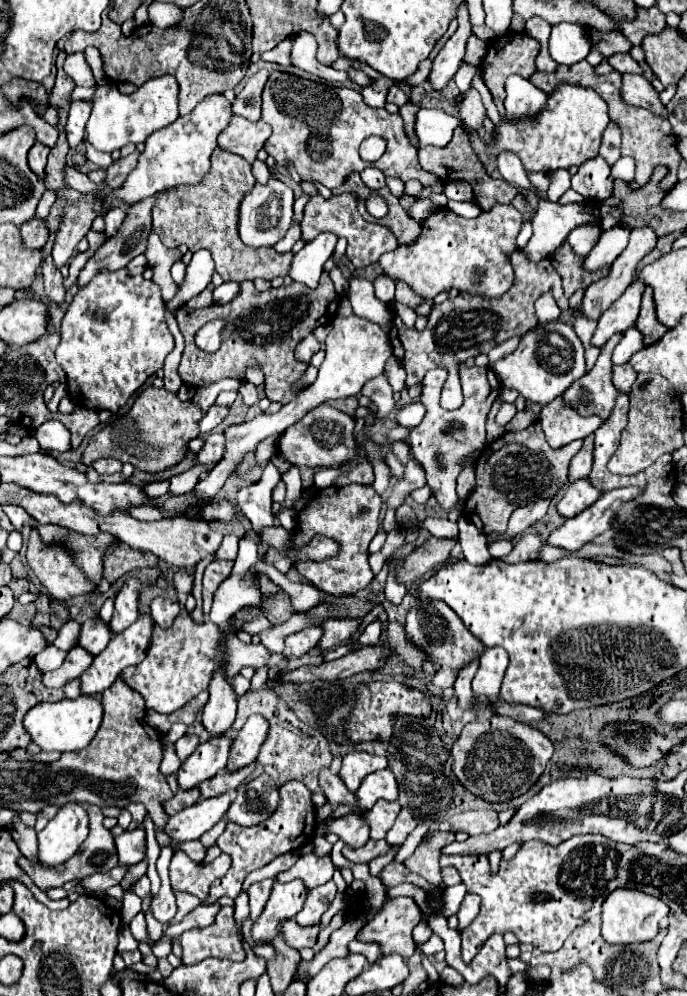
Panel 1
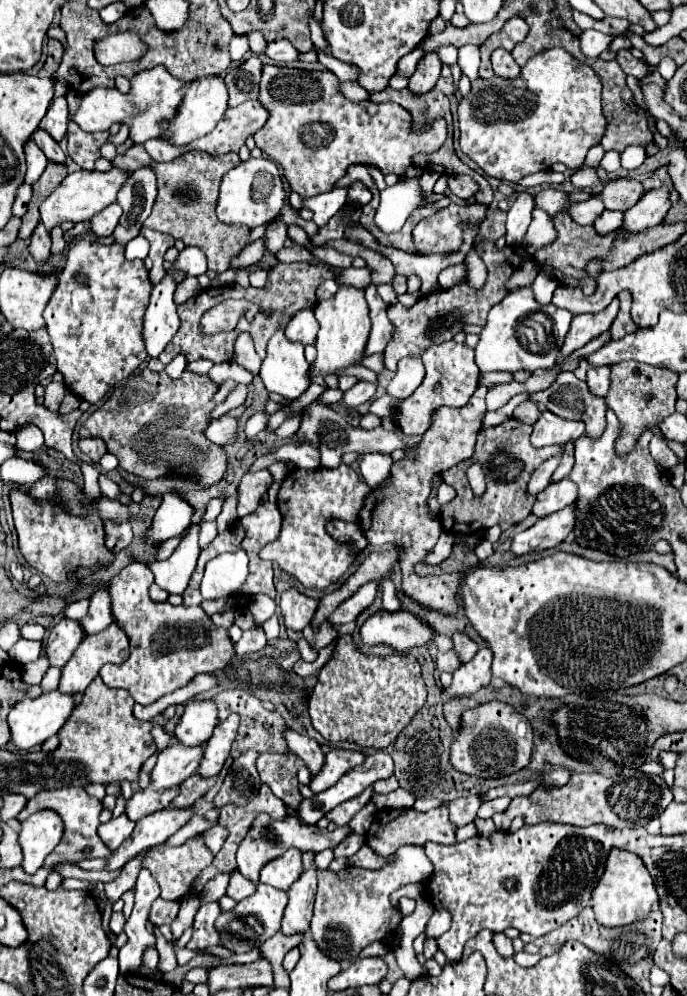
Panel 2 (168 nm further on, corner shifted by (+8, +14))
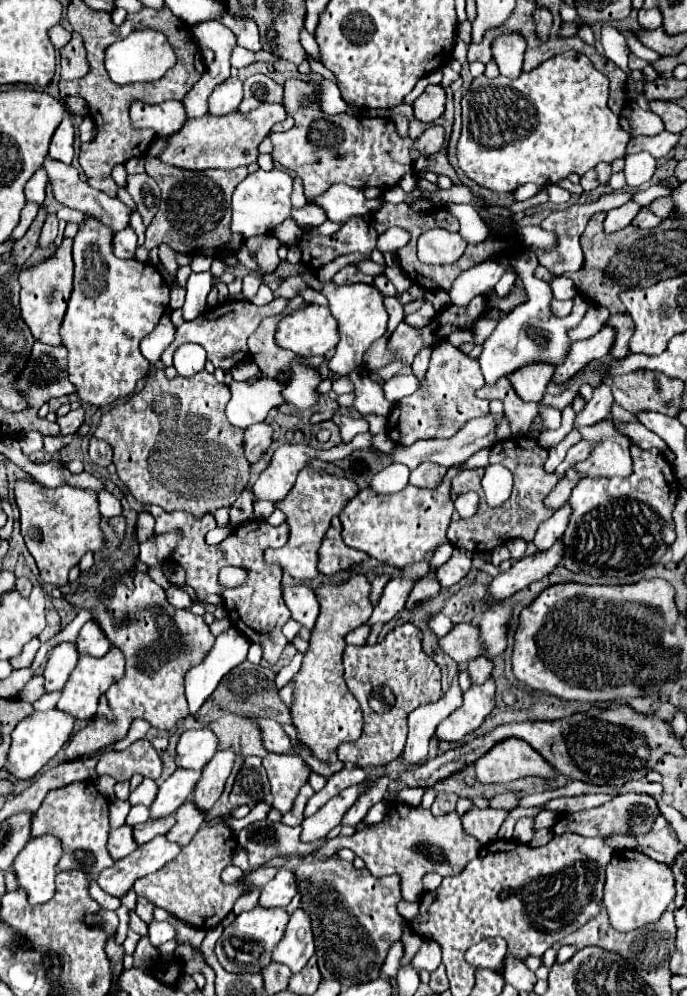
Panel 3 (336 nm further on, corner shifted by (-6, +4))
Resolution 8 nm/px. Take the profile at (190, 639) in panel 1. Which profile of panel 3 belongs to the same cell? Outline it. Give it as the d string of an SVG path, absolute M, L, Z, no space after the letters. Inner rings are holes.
M132 572L132 578L132 590L126 584L114 586L112 576L98 588L84 588L68 596L70 606L76 612L90 610L92 620L106 632L110 646L120 648L120 652L126 654L126 676L106 692L112 718L96 716L86 728L76 732L66 746L66 762L122 740L128 734L130 724L138 718L148 720L152 728L172 730L178 720L190 714L184 698L184 674L212 648L214 636L202 616L194 616L190 610L176 610L168 602L165 590L146 572Z

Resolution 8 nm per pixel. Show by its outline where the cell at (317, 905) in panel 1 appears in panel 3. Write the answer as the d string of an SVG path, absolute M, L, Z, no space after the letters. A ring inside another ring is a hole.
M296 910L290 916L290 922L286 926L286 936L274 946L272 962L286 964L292 974L298 974L310 956L314 954L314 936L310 930L310 918L304 910Z

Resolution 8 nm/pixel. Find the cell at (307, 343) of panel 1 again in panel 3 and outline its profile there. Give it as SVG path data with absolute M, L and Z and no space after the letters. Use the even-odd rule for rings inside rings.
M302 304L300 310L286 314L276 330L276 344L284 350L292 350L298 356L324 356L338 344L338 322L330 314L328 306Z

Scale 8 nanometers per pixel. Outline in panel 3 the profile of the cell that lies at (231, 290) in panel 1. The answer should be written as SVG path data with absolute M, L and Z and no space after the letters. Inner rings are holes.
M306 204L302 208L292 208L290 218L298 224L298 226L320 226L326 222L326 214L320 206L316 204Z

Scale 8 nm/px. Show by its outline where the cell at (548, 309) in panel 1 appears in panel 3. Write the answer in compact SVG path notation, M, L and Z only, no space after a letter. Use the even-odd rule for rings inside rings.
M566 276L554 278L552 280L552 290L554 290L554 298L556 300L572 300L572 296L576 294L574 282L570 278L566 278Z

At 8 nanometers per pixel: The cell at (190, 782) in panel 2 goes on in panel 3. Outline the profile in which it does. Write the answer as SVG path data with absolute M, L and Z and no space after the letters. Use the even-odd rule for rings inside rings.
M192 802L182 804L182 806L176 810L176 814L174 814L176 824L170 828L170 832L166 834L166 838L168 838L170 842L180 844L180 848L184 848L184 846L192 840L194 832L202 826L204 816L206 816L206 814L204 814L204 812L198 812Z

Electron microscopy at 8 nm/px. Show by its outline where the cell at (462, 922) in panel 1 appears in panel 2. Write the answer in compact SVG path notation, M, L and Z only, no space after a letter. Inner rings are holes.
M436 910L436 912L434 912L434 916L428 920L426 936L438 938L440 934L448 932L448 926L452 926L452 916L448 916L446 912L448 912L448 910Z

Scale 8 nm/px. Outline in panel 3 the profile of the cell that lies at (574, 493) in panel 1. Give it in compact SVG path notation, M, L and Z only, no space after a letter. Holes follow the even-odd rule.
M564 504L546 522L540 524L540 528L536 532L536 538L532 540L540 552L546 552L564 534L566 524L568 524L568 518L570 518L570 506Z

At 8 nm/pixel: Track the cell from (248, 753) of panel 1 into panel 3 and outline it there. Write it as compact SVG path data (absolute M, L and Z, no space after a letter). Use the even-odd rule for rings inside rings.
M222 750L216 752L214 758L202 768L202 778L198 780L192 796L192 802L200 812L208 812L212 804L220 798L224 782L230 776L232 764L234 764L234 752Z

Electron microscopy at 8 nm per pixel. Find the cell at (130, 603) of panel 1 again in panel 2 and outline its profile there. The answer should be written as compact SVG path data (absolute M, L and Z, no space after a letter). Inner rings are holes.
M100 588L90 598L90 612L80 620L86 634L98 634L114 622L112 618L112 598L106 588Z

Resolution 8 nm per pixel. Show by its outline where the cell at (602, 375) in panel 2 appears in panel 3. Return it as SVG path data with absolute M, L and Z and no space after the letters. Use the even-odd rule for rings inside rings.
M604 382L600 384L596 390L594 390L594 396L592 400L584 406L584 410L576 416L574 420L574 428L578 426L592 426L600 420L606 420L610 416L610 408L612 408L612 390L610 390L610 384Z

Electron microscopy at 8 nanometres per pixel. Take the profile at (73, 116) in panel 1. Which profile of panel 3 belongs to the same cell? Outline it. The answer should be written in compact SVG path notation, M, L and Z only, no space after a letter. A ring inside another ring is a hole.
M64 118L62 124L56 128L52 142L50 142L50 152L48 156L52 160L60 160L64 164L70 164L74 158L74 126L70 118Z

